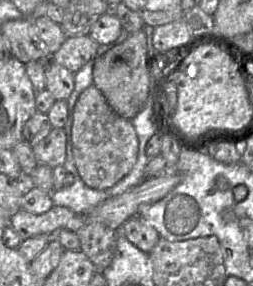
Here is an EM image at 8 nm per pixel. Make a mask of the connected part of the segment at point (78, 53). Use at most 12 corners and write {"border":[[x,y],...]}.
{"border":[[89,35],[69,36],[51,61],[75,73],[96,58]]}

